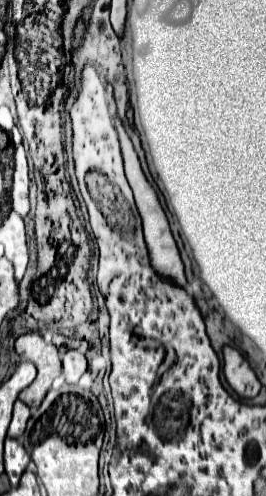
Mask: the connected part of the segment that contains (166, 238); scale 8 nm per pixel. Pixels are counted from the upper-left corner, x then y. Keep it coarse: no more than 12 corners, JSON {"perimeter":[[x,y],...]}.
{"perimeter":[[116,117],[124,169],[142,217],[152,267],[186,287],[166,213]]}

